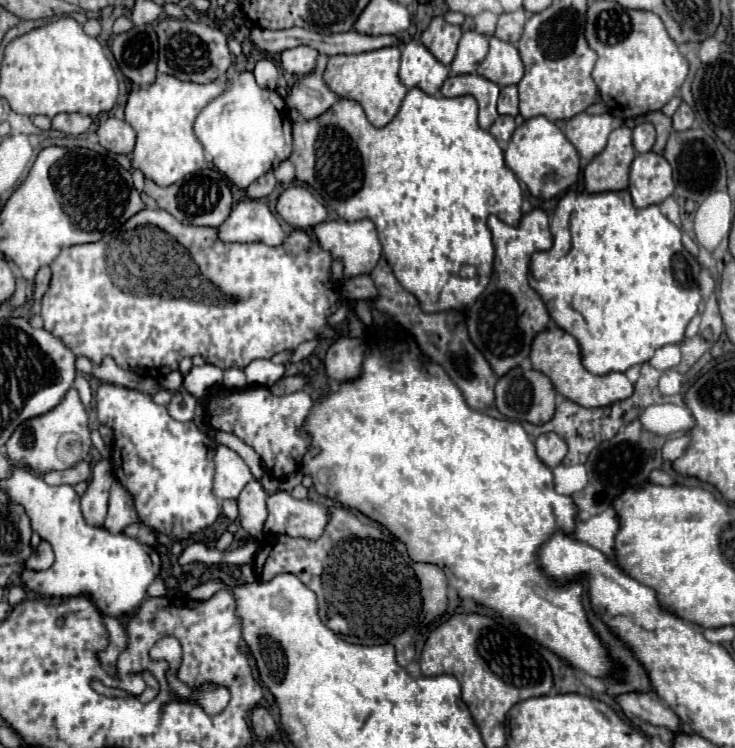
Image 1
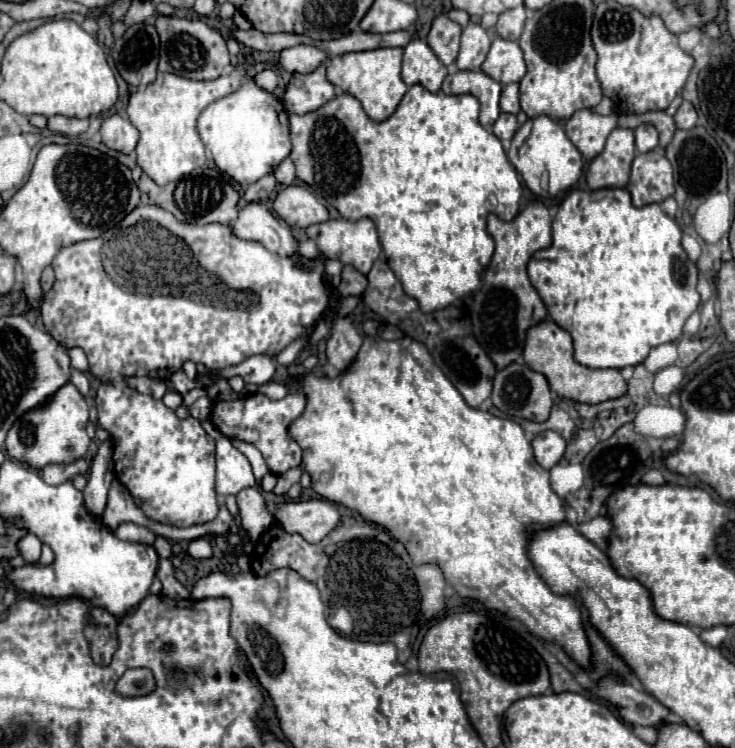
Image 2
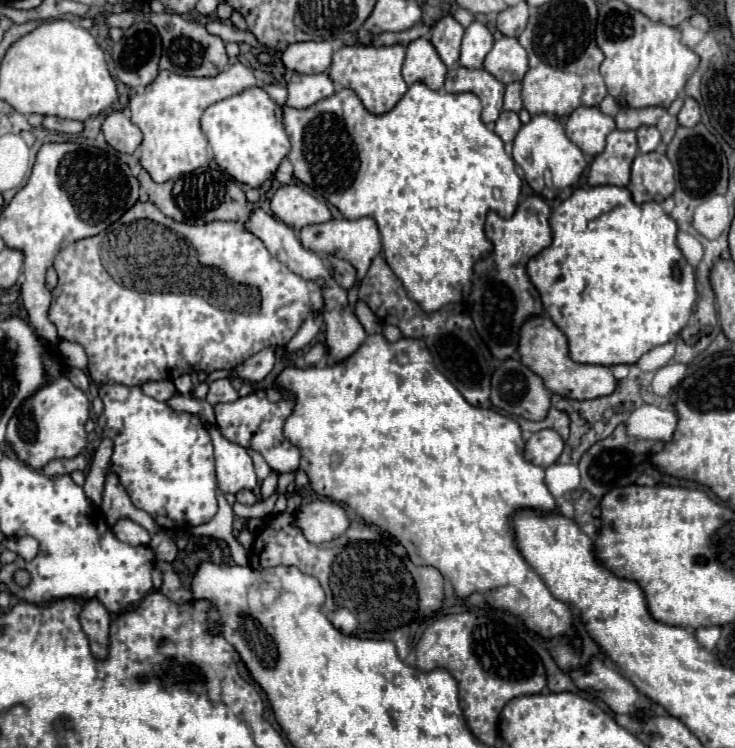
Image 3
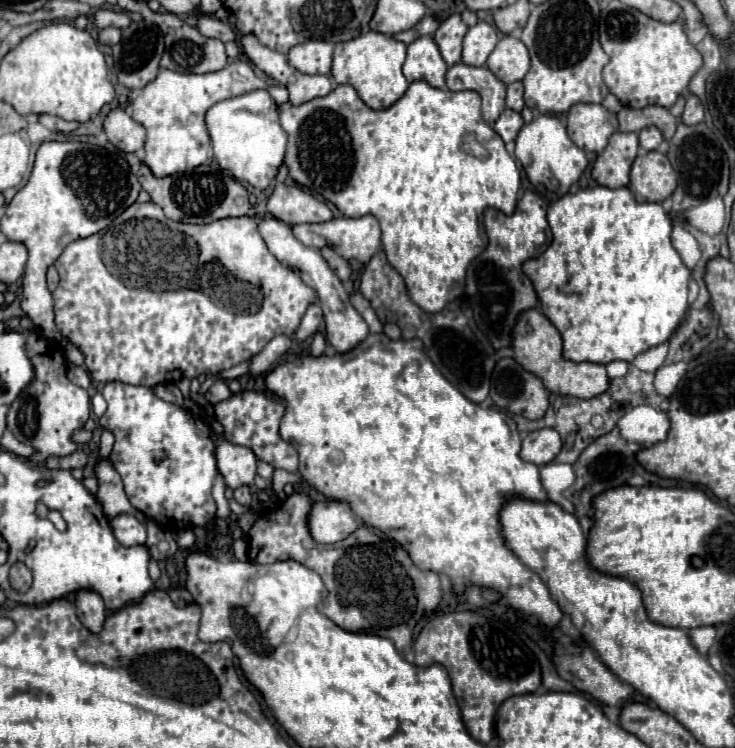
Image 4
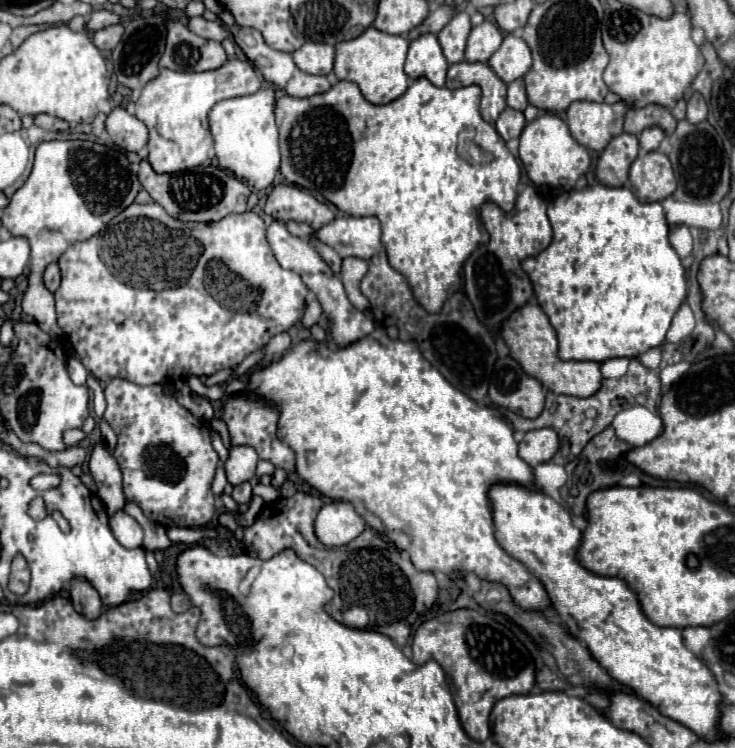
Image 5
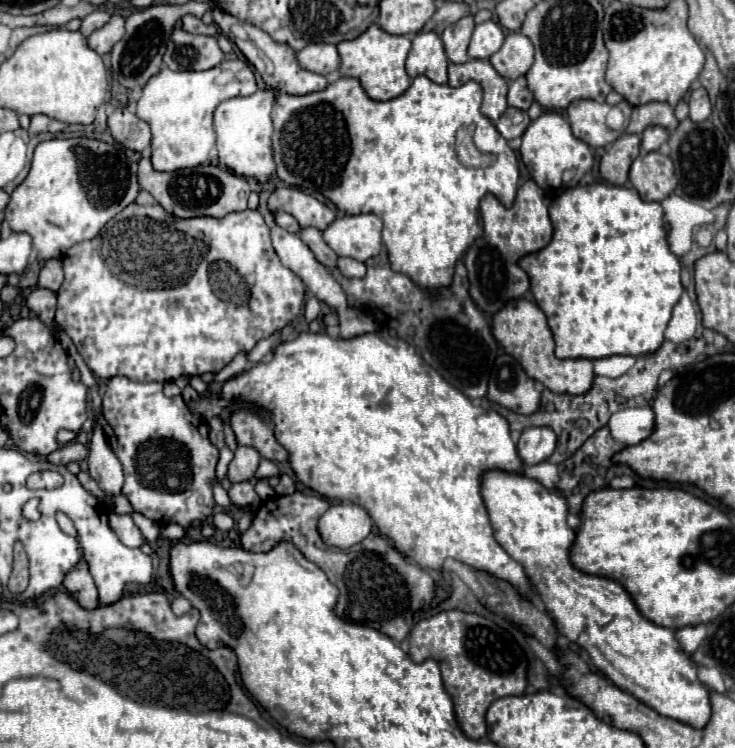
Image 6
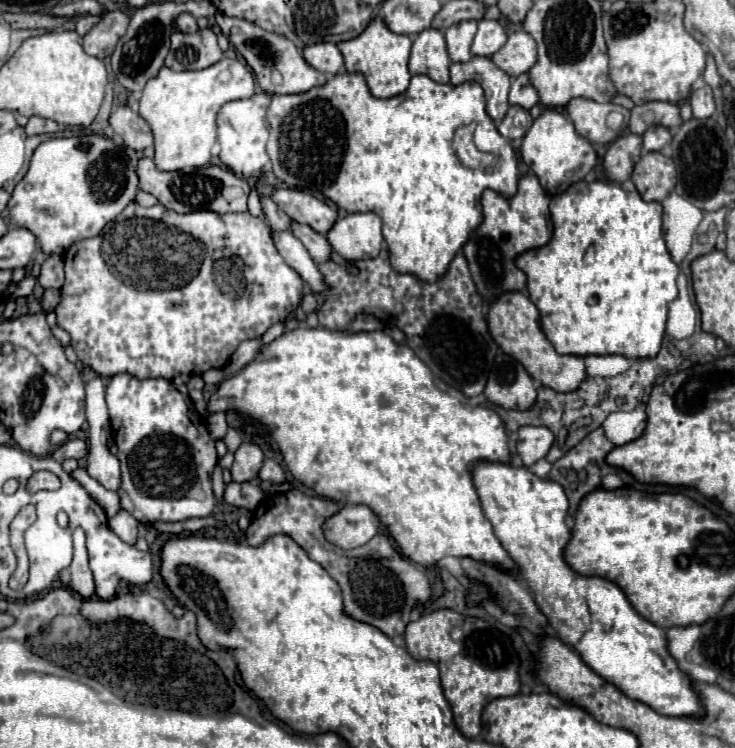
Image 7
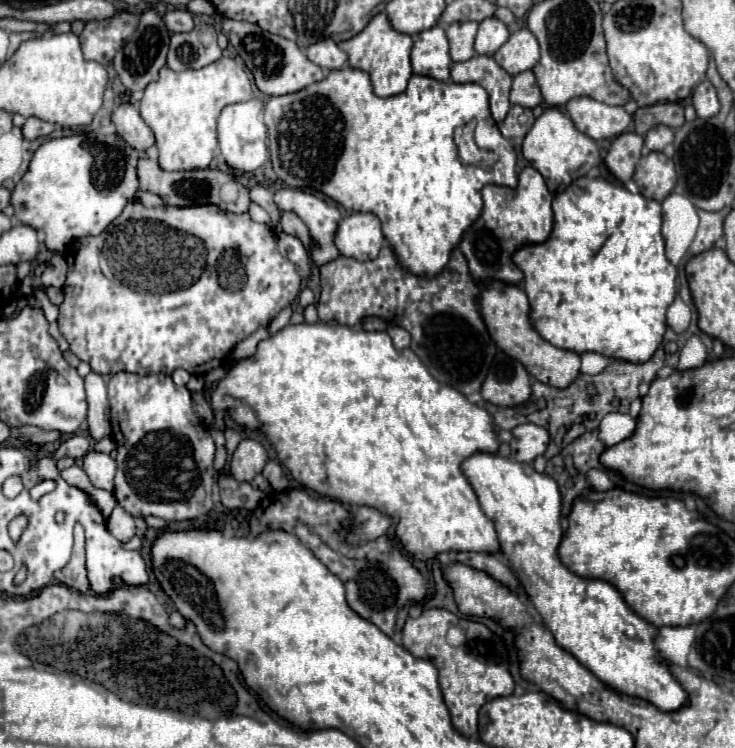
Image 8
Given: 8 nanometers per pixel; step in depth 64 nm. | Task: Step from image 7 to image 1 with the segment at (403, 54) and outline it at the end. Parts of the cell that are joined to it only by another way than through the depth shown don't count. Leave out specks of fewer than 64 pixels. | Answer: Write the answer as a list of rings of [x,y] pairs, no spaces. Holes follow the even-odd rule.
[[[388,46],[360,54],[338,54],[328,58],[328,66],[324,70],[324,82],[338,98],[358,102],[364,108],[366,118],[376,128],[382,128],[398,114],[398,108],[408,92],[398,80],[398,68],[400,68],[398,46]]]

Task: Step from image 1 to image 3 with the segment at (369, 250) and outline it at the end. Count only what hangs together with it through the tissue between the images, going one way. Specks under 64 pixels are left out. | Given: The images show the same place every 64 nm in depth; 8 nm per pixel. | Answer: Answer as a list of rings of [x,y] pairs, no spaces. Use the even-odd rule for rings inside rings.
[[[360,218],[360,220],[328,220],[322,224],[310,224],[304,226],[300,230],[300,240],[304,248],[310,248],[318,254],[332,254],[336,258],[348,260],[354,268],[356,268],[357,278],[364,278],[372,260],[380,254],[382,244],[380,244],[380,234],[378,234],[378,226],[372,218]]]

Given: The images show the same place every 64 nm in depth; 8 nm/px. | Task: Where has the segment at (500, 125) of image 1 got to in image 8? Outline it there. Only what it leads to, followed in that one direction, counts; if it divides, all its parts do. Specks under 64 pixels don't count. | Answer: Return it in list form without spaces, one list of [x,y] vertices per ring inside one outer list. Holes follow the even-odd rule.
[[[512,106],[506,120],[502,122],[502,134],[506,138],[522,138],[534,124],[534,116],[530,108]]]

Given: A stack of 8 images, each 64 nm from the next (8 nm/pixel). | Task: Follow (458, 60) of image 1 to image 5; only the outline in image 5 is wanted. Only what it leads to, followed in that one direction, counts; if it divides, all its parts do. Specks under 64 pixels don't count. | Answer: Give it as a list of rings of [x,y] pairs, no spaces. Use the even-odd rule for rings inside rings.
[[[482,22],[474,26],[466,42],[468,62],[486,62],[502,42],[502,34],[494,22]]]

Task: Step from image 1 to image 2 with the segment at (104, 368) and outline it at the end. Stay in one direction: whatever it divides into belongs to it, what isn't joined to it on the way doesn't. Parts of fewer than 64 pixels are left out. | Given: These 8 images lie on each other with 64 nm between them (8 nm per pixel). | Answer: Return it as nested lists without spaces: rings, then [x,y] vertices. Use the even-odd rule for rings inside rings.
[[[78,348],[70,350],[70,360],[72,360],[72,368],[82,370],[82,372],[86,372],[86,370],[88,370],[88,360],[86,360],[84,352],[80,352]],[[126,376],[124,378],[124,384],[128,384],[130,388],[142,392],[142,394],[152,394],[154,398],[162,398],[164,392],[168,390],[166,384],[162,380],[156,380],[156,378],[138,378],[138,376]]]

